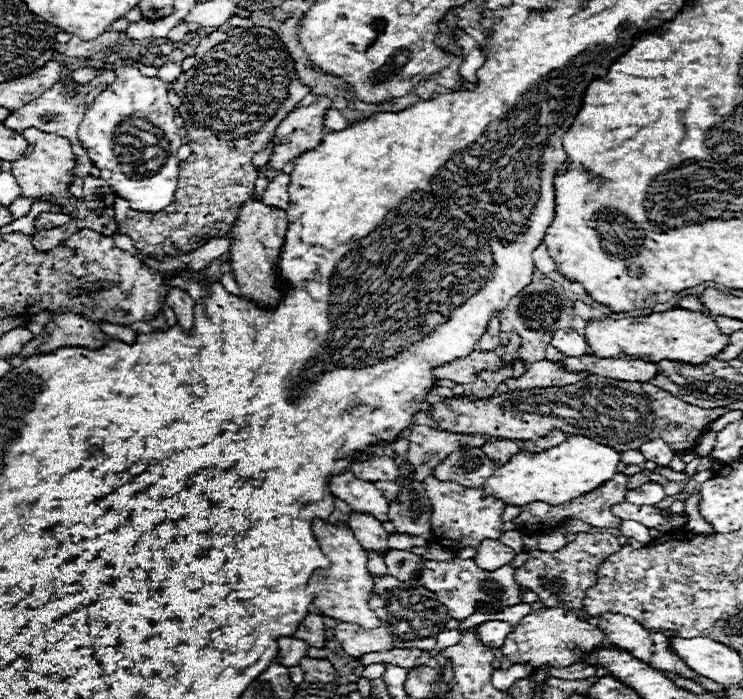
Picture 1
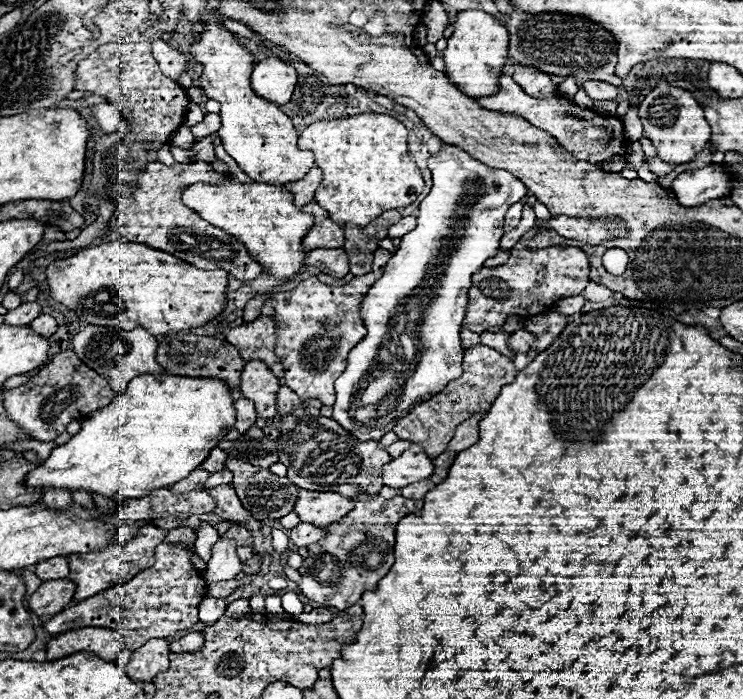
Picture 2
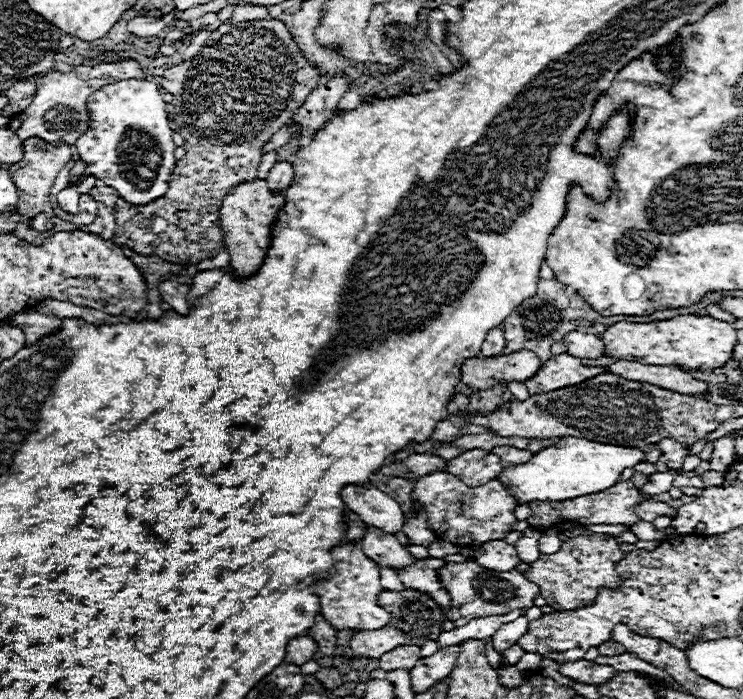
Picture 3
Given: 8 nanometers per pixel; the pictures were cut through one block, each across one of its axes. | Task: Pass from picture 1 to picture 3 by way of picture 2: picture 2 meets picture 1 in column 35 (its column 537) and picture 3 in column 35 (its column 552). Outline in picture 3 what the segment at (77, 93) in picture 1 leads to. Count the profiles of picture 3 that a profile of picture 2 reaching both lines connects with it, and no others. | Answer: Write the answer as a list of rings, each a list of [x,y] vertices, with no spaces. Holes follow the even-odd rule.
[[[132,58],[122,60],[122,62],[110,62],[110,64],[96,64],[96,66],[76,66],[72,72],[62,74],[62,72],[48,72],[38,80],[38,92],[32,100],[32,104],[14,114],[12,122],[8,124],[8,128],[12,132],[16,132],[20,136],[20,140],[28,140],[32,136],[46,140],[48,144],[58,144],[58,142],[66,142],[70,146],[74,146],[74,142],[78,140],[78,136],[82,136],[82,132],[86,132],[86,128],[90,126],[90,114],[86,110],[86,100],[92,92],[96,92],[98,88],[110,84],[110,82],[118,82],[124,78],[140,78],[146,80],[146,70]]]

